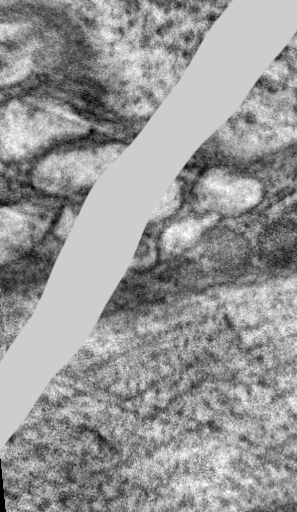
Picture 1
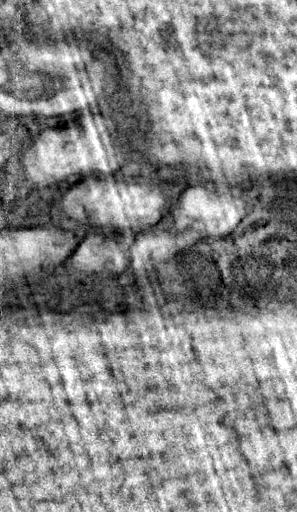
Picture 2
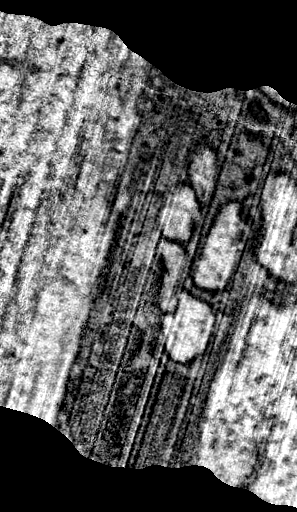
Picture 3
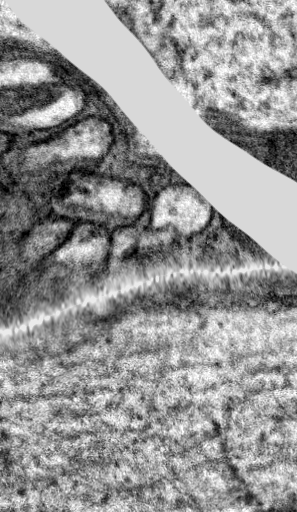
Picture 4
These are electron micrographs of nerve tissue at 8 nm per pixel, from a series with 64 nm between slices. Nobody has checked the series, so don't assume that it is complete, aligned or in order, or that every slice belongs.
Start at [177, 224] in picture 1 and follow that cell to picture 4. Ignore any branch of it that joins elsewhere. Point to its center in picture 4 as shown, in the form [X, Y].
[124, 240]

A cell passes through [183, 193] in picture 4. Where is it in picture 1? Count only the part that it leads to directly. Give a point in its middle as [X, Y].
[234, 196]

